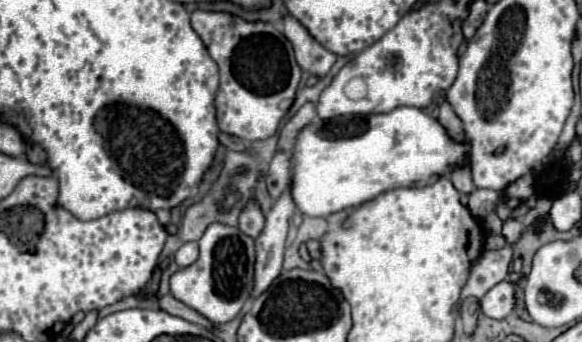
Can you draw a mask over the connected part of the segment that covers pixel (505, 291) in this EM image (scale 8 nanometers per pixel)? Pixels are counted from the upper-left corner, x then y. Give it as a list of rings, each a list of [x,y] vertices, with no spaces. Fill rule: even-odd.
[[[502,281],[480,299],[480,309],[492,319],[506,319],[514,311],[514,303],[514,285],[510,281]]]

